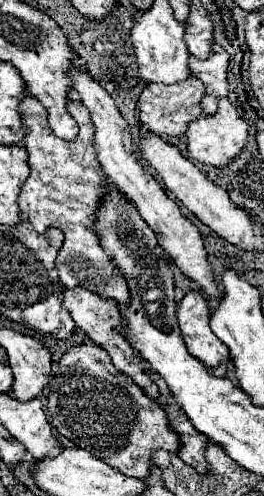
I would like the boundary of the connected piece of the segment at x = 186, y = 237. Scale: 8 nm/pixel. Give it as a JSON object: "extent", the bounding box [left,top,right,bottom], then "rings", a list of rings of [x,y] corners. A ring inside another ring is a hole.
{"extent":[68,67,220,297],"rings":[[[82,67],[70,69],[68,75],[70,75],[70,81],[72,81],[74,93],[84,103],[84,107],[90,111],[90,117],[92,117],[92,123],[94,123],[94,149],[96,149],[96,157],[98,157],[98,163],[102,165],[104,173],[138,207],[142,219],[156,233],[158,243],[172,257],[172,261],[192,281],[196,281],[208,295],[220,297],[220,289],[218,289],[218,285],[214,281],[214,275],[210,271],[210,263],[206,261],[206,249],[204,249],[204,243],[202,243],[202,237],[200,237],[198,229],[180,213],[178,205],[164,193],[164,189],[158,185],[154,175],[148,169],[144,169],[144,165],[138,161],[138,157],[134,153],[132,139],[130,139],[128,123],[122,119],[114,99]]]}

